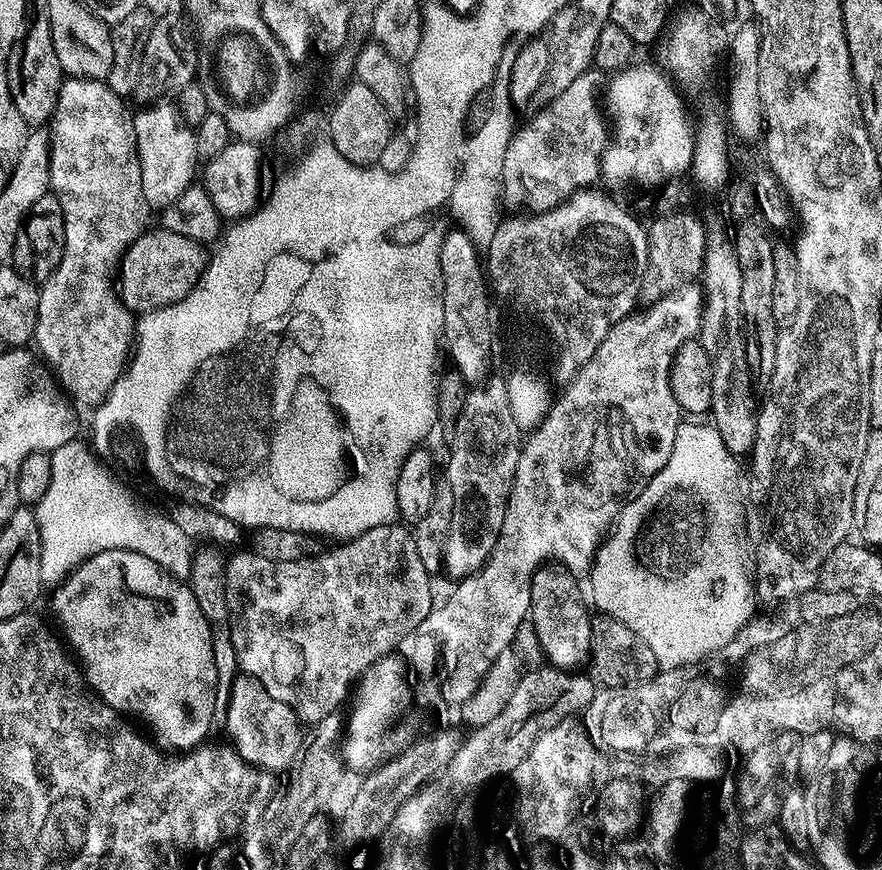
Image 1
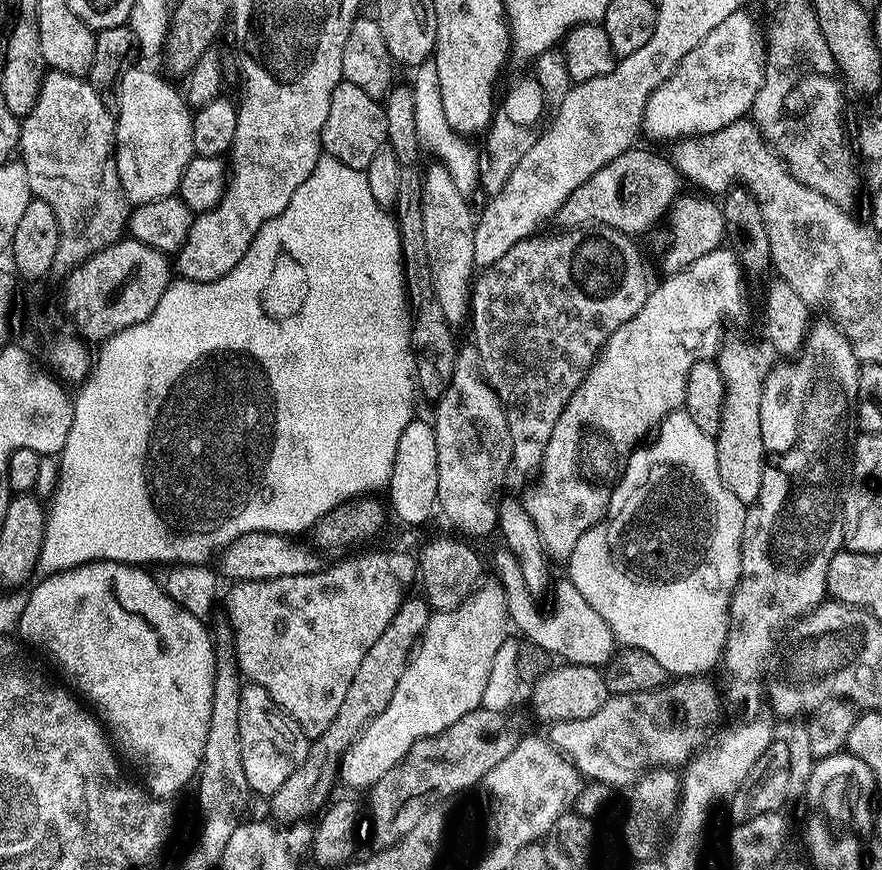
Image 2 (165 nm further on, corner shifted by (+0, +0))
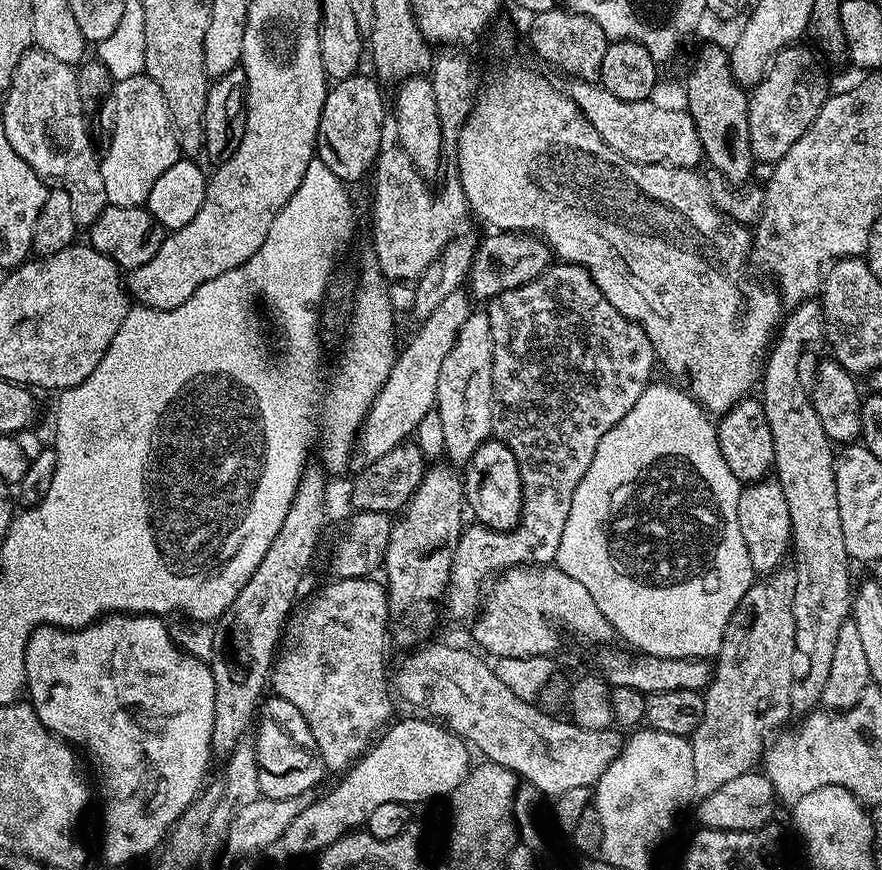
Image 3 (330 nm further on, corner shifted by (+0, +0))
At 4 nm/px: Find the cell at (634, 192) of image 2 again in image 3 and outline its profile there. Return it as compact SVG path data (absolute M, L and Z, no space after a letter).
M499 230L493 231L491 234L493 236L488 236L485 240L481 239L477 243L472 268L468 272L466 281L467 291L481 302L493 300L506 290L514 290L518 286L538 278L554 260L552 249L535 235Z

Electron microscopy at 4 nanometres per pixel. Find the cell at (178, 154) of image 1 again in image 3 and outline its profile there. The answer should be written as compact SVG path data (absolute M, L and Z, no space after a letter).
M146 74L135 76L134 78L126 78L119 81L114 88L114 100L116 96L116 125L112 128L112 141L108 144L108 153L103 153L100 169L102 170L102 182L106 182L106 198L111 206L130 206L138 208L148 203L148 195L154 186L154 182L158 182L158 178L162 178L162 174L166 174L166 170L170 170L170 166L174 166L174 162L181 159L180 144L176 140L176 129L172 127L172 119L168 113L166 106L166 98L162 98L162 90L158 90L158 82L154 82Z

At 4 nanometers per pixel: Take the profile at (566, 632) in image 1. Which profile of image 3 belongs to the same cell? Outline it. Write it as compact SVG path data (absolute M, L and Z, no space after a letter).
M490 438L468 459L462 468L462 487L469 513L474 515L475 523L492 528L495 532L512 532L520 526L522 510L522 478L514 454L501 440Z

